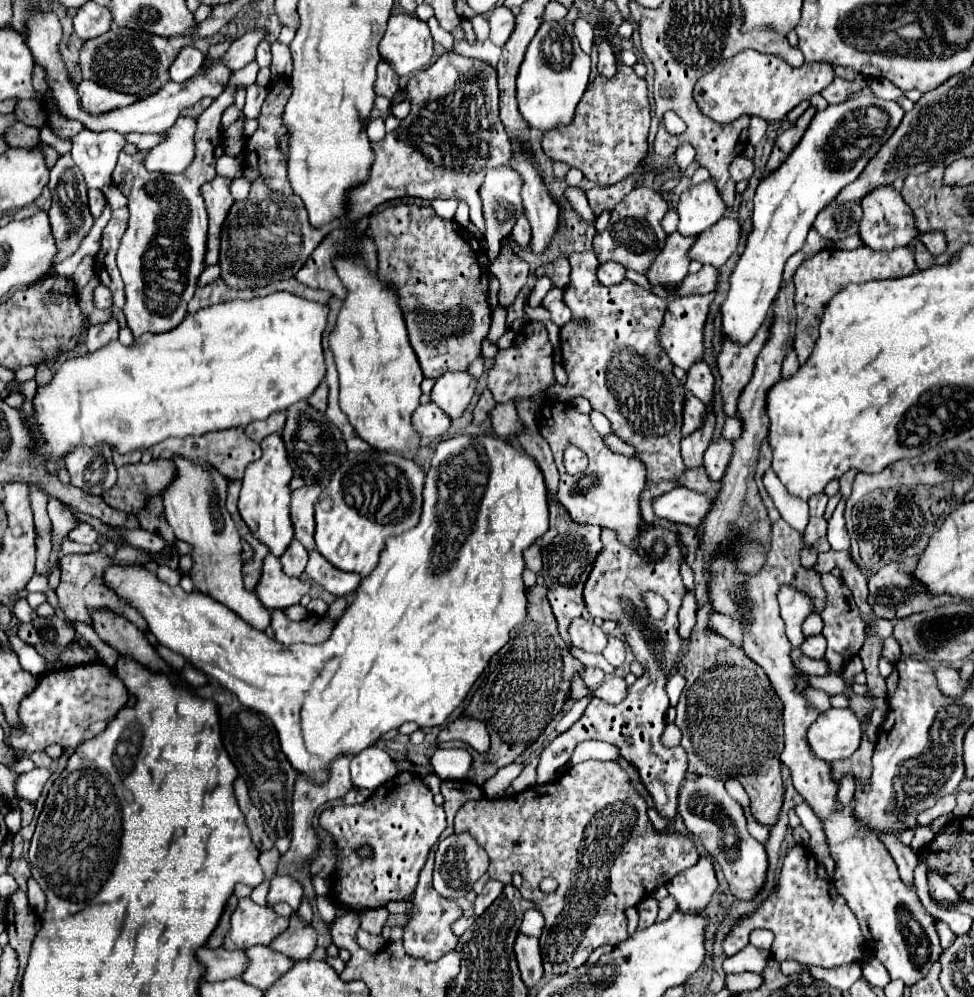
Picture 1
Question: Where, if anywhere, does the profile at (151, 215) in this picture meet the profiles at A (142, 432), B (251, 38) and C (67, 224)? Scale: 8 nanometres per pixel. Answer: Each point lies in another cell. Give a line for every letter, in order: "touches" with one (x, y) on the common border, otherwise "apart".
A: touches (165, 331)
B: touches (243, 67)
C: apart

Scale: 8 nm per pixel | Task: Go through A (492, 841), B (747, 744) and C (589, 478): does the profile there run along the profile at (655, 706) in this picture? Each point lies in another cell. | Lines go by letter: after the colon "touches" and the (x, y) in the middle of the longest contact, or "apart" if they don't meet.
A: touches (546, 783)
B: touches (686, 756)
C: touches (618, 540)

